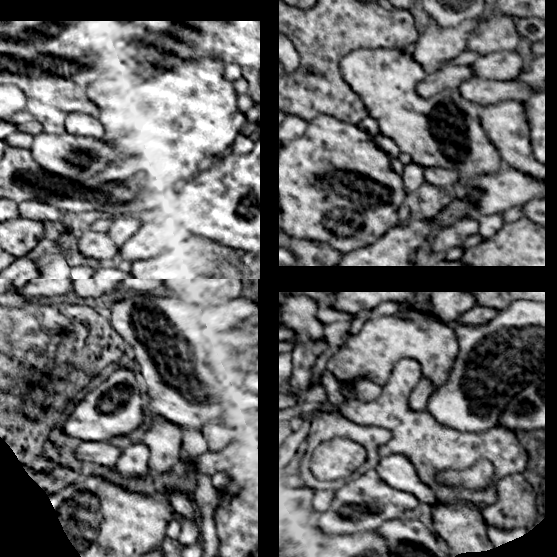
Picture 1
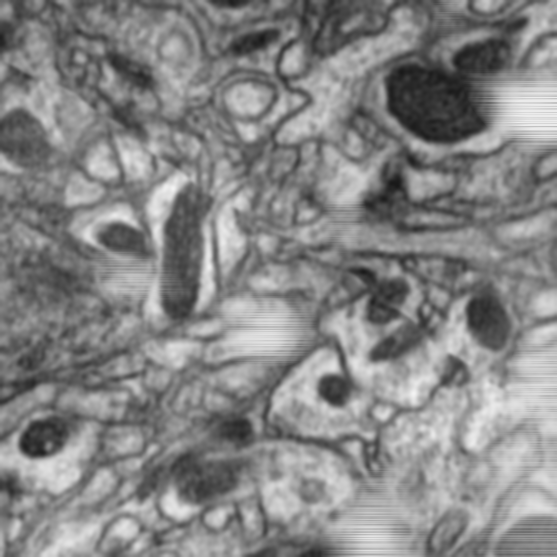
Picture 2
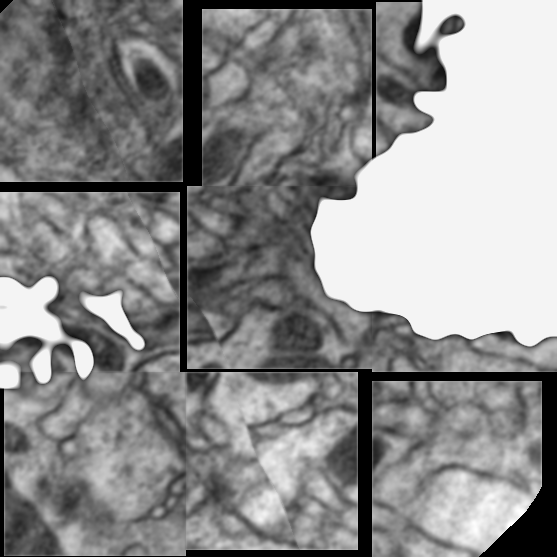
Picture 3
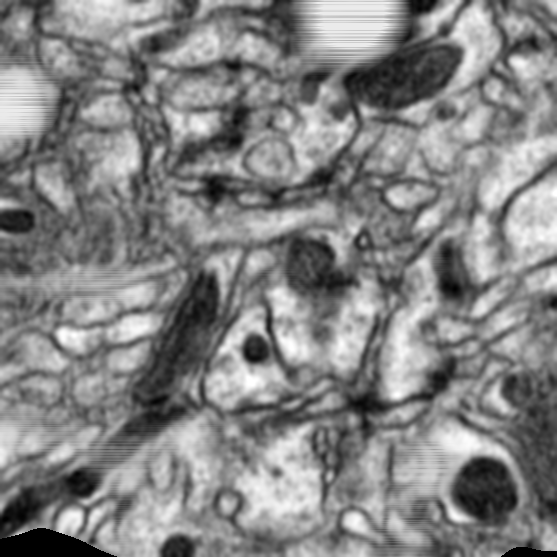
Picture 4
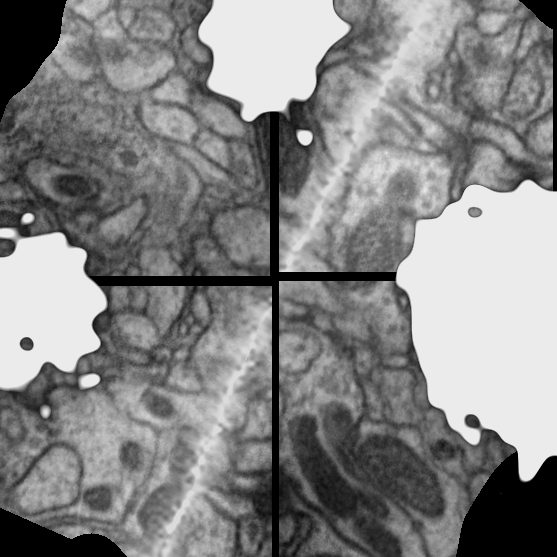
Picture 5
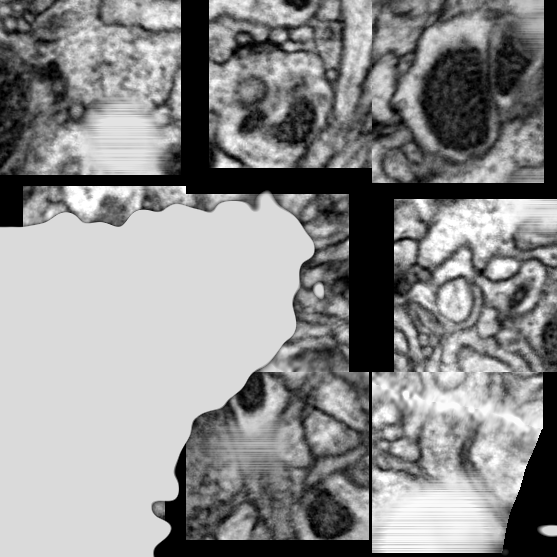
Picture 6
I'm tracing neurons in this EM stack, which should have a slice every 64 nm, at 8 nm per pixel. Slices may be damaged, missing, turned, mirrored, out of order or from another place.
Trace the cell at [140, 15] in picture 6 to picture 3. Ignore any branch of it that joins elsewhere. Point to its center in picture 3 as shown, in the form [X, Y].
[346, 447]

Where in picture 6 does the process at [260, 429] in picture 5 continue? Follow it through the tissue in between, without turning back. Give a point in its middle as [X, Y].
[412, 148]

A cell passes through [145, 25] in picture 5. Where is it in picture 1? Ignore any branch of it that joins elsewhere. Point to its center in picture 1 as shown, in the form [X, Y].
[57, 270]

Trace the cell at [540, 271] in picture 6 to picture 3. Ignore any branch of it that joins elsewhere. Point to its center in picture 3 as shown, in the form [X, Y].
[397, 103]

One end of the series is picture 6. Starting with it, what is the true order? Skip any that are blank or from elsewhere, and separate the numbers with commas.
6, 2, 1, 3, 4, 5

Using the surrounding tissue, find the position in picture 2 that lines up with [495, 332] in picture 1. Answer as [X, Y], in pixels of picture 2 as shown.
[447, 140]

